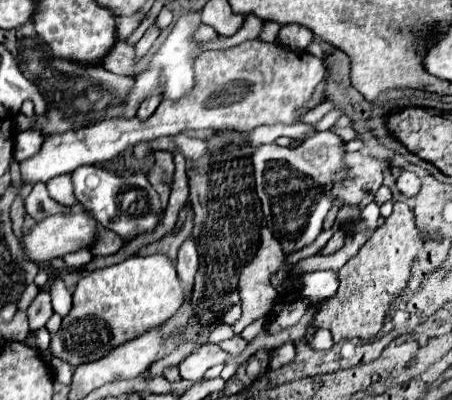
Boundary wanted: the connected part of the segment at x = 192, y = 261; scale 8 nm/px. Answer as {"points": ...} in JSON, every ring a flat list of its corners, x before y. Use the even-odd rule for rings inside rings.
{"points":[[189,237,179,247,179,255,177,255,177,275,179,275,185,289,193,287,197,267,199,267,199,253,197,253,197,247,195,247,193,239]]}

